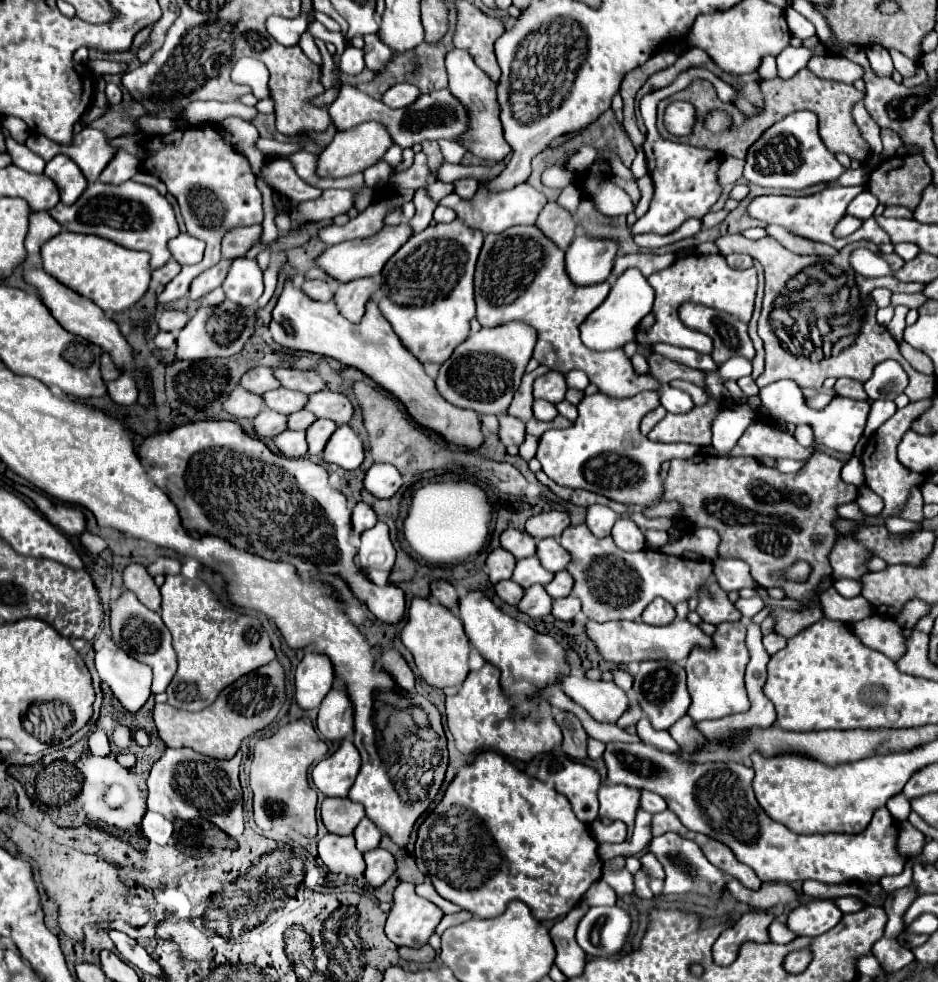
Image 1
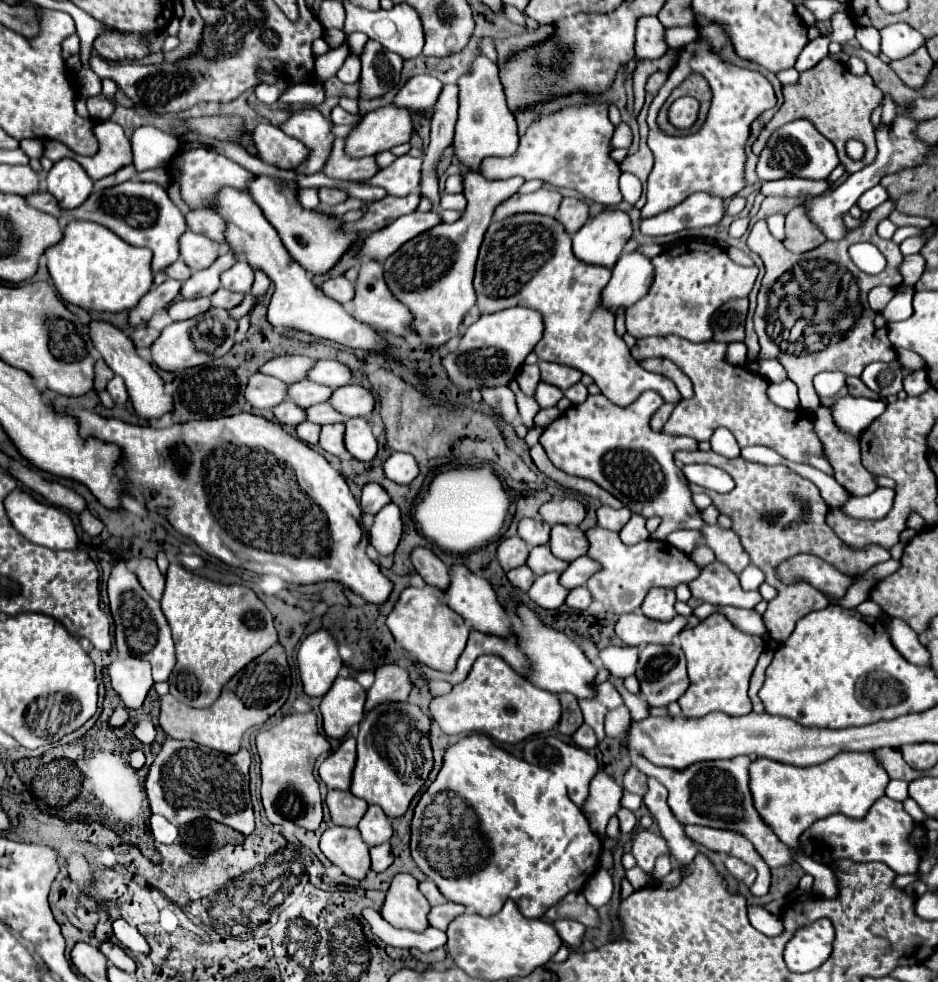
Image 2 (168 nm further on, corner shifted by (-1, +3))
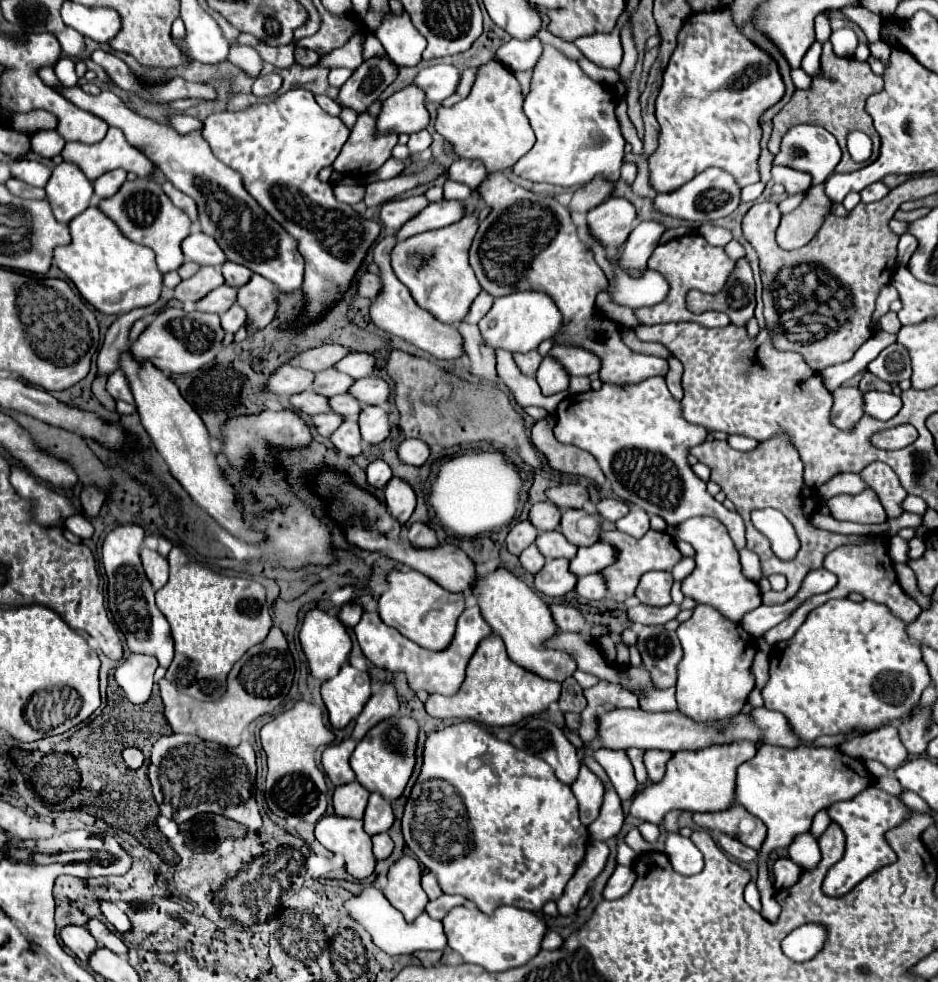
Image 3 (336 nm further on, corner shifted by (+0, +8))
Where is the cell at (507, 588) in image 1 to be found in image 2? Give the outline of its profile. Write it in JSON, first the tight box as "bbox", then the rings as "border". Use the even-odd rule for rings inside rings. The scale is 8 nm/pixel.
{"bbox":[507,565,535,591],"border":[[[523,565],[523,567],[517,567],[517,569],[511,569],[509,573],[507,573],[507,579],[509,579],[509,583],[511,583],[511,587],[515,587],[517,591],[527,591],[531,585],[533,585],[533,581],[535,581],[535,577],[533,577],[533,573]]]}

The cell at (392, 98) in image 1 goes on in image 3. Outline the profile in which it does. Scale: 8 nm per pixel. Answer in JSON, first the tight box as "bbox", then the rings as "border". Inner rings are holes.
{"bbox":[414,64,460,102],"border":[[[436,64],[430,68],[424,68],[414,84],[426,92],[428,102],[444,102],[448,96],[452,96],[460,82],[460,70],[450,64]]]}

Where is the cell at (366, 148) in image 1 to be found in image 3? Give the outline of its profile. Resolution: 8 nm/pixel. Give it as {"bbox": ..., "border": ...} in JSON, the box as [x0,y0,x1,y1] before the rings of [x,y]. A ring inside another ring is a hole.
{"bbox":[376,84,430,134],"border":[[[412,84],[392,94],[388,100],[384,100],[376,130],[378,134],[386,134],[386,132],[412,134],[426,128],[428,122],[430,122],[430,114],[426,110],[424,90]]]}

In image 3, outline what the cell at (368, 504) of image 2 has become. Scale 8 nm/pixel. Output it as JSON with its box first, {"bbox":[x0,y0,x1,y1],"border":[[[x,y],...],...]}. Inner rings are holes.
{"bbox":[366,460,392,488],"border":[[[374,460],[366,468],[368,474],[368,484],[374,488],[384,488],[386,482],[392,478],[392,470],[384,460]]]}

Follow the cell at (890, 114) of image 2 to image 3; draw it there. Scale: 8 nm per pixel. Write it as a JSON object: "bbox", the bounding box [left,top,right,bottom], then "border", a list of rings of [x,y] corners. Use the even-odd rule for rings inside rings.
{"bbox":[869,40,891,67],"border":[[[879,40],[873,44],[869,43],[869,49],[871,55],[875,56],[878,59],[881,59],[885,67],[888,67],[888,58],[891,54],[891,47],[888,44],[883,44],[882,40]]]}

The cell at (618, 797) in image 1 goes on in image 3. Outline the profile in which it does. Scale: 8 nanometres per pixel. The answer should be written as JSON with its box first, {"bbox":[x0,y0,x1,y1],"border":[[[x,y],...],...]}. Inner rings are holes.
{"bbox":[570,766,604,826],"border":[[[582,766],[574,786],[570,786],[570,788],[572,788],[574,796],[578,798],[580,822],[584,826],[590,826],[598,818],[598,812],[602,806],[602,796],[604,796],[602,782],[598,780],[598,776],[588,766]]]}

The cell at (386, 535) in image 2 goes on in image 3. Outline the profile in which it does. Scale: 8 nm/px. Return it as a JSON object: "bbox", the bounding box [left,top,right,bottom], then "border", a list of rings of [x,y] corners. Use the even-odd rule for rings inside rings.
{"bbox":[384,478,416,524],"border":[[[392,478],[386,484],[384,492],[386,492],[386,504],[390,514],[394,514],[394,518],[404,524],[416,508],[416,494],[412,486],[402,478]]]}

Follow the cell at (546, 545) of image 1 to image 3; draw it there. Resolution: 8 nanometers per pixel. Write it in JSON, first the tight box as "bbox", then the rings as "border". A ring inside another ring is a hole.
{"bbox":[560,510,602,546],"border":[[[566,510],[562,514],[560,530],[568,538],[568,542],[574,542],[576,546],[590,546],[600,538],[600,532],[602,532],[600,518],[602,518],[600,514],[586,514],[584,510]]]}

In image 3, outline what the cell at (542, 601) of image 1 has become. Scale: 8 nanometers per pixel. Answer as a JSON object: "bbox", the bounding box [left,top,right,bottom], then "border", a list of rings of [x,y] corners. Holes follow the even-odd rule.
{"bbox":[534,558,578,598],"border":[[[566,558],[548,560],[546,566],[536,574],[536,580],[534,580],[536,590],[540,590],[542,594],[552,596],[552,598],[568,594],[578,582],[578,578],[570,572],[568,564],[570,564],[570,560],[566,560]]]}

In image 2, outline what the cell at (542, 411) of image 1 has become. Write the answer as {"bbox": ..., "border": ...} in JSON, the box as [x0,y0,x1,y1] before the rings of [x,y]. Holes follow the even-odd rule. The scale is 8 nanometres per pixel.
{"bbox":[535,383,563,409],"border":[[[539,383],[537,393],[535,393],[535,401],[539,403],[541,409],[555,407],[561,397],[563,397],[563,393],[561,393],[557,387],[551,387],[551,385],[547,385],[547,383]]]}

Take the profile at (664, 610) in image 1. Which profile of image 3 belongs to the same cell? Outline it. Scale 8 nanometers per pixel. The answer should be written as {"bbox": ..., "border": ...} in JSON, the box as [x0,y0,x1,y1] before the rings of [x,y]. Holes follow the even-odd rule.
{"bbox":[636,572,672,606],"border":[[[650,572],[640,578],[640,584],[636,588],[636,596],[640,602],[650,606],[666,606],[672,602],[670,588],[672,588],[672,574],[670,572]]]}

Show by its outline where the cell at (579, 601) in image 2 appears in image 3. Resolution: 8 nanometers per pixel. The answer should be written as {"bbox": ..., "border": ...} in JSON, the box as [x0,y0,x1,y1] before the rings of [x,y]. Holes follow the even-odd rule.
{"bbox":[576,572,608,600],"border":[[[602,572],[590,574],[590,576],[582,576],[578,578],[576,584],[576,592],[588,600],[602,600],[608,594],[608,586],[606,586],[606,578],[602,576]]]}

